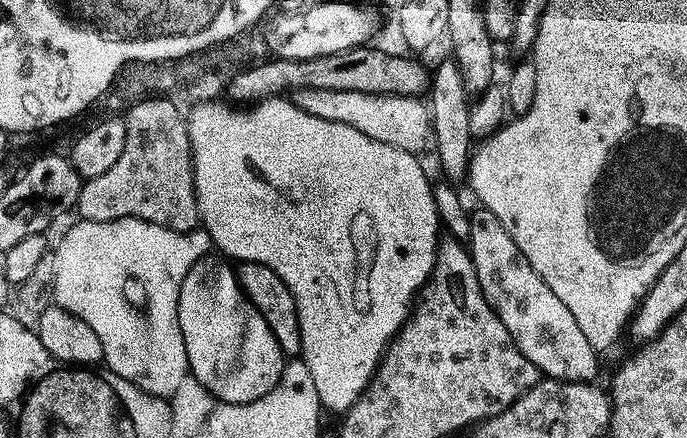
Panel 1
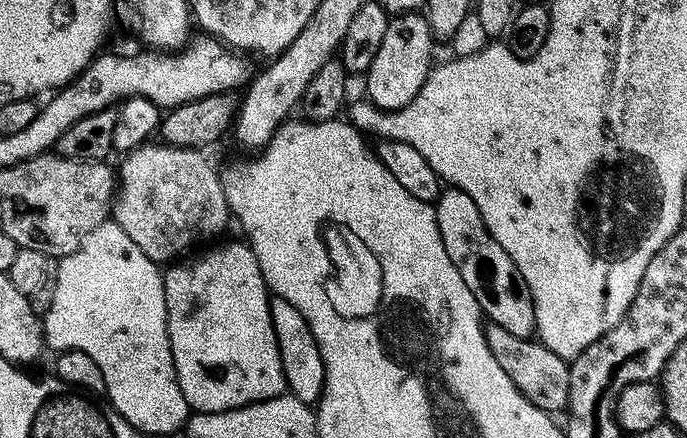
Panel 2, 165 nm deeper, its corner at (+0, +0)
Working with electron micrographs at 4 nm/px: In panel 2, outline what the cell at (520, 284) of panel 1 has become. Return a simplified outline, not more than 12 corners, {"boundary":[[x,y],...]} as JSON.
{"boundary":[[449,187],[442,242],[481,312],[536,336],[536,304],[478,202]]}

